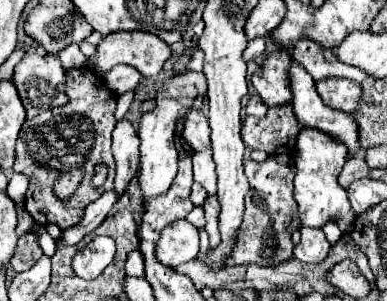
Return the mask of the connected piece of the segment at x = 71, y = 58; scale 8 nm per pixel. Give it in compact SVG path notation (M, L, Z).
M73 43L62 50L62 66L64 69L86 66L87 57L79 51L79 45Z

